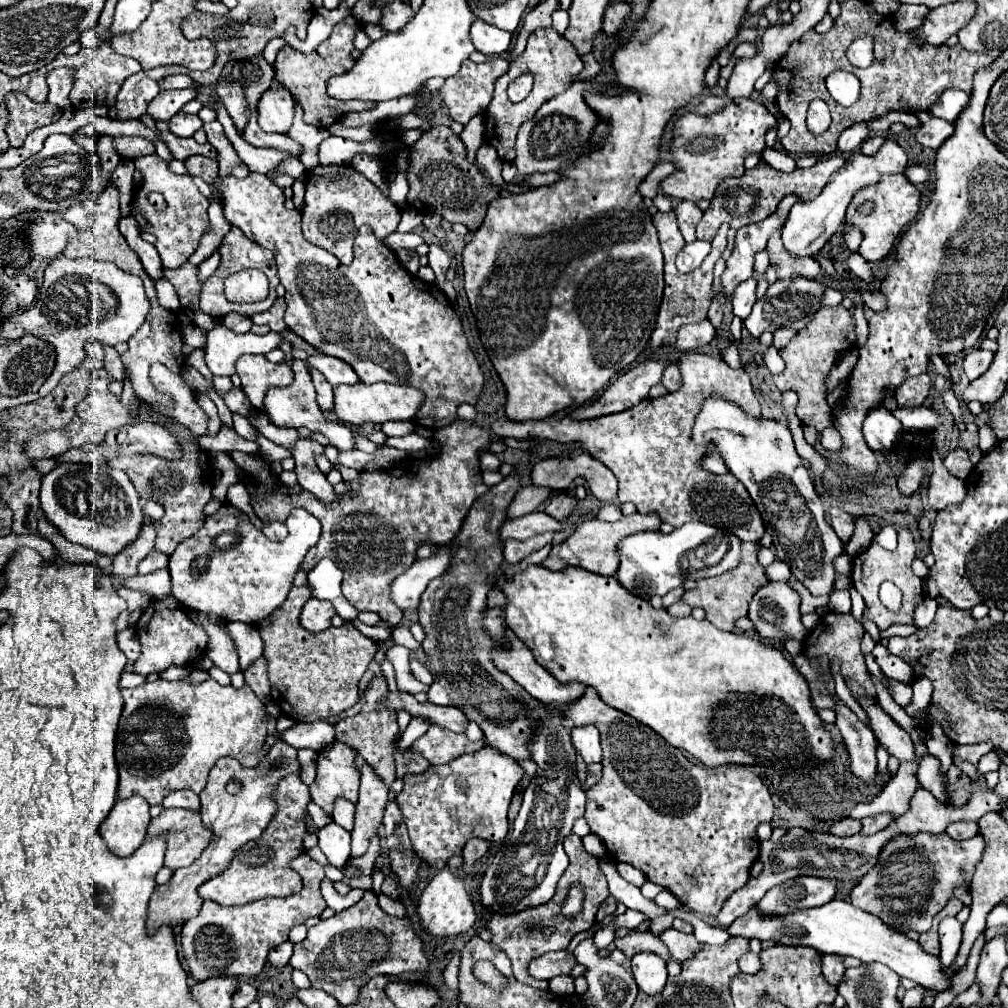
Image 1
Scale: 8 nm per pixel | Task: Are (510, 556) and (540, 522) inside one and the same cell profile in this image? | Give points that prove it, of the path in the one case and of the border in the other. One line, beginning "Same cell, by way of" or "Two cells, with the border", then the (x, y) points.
Two cells, with the border (503, 545), (509, 539), (524, 541), (530, 539), (531, 537), (534, 537), (535, 535), (546, 533), (547, 531), (555, 532)

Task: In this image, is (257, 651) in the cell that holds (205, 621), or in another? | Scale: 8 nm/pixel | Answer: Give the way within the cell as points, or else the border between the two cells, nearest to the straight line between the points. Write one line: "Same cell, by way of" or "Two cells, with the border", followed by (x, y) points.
Two cells, with the border (226, 622), (228, 634), (230, 635), (231, 641), (233, 641), (233, 643), (235, 644), (237, 650), (240, 669)

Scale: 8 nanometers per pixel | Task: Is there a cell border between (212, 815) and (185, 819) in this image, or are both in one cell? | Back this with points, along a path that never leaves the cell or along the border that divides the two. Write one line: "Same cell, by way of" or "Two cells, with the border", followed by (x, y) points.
Two cells, with the border (174, 872), (181, 867), (191, 866), (207, 848), (208, 842), (211, 842), (213, 832), (203, 823), (201, 810), (199, 809)

